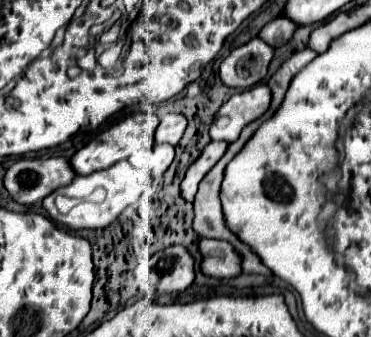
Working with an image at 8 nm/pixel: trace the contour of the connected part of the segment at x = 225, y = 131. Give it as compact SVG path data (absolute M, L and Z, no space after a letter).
M258 83L244 93L232 95L220 107L220 115L216 117L216 123L212 123L210 127L210 137L228 139L228 143L232 143L248 123L256 121L268 111L270 101L272 91L264 83Z

